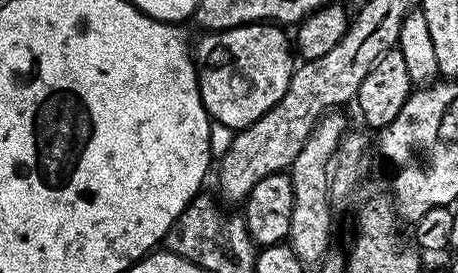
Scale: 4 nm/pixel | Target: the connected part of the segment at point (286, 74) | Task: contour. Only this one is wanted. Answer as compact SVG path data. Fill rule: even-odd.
M247 23L234 29L219 29L207 32L206 37L196 41L196 68L198 90L206 112L215 122L227 125L230 131L246 129L260 119L288 91L288 83L296 68L296 57L292 52L292 41L286 38L287 30L274 23Z

